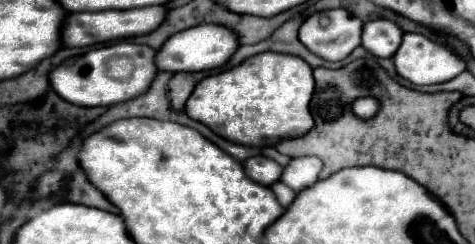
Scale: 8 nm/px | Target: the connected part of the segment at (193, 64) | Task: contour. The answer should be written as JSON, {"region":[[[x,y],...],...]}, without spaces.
{"region":[[[199,24],[189,30],[173,34],[157,52],[157,66],[159,70],[169,70],[169,72],[213,70],[227,64],[239,46],[241,44],[237,44],[237,36],[233,36],[229,28],[221,28],[221,24]]]}

